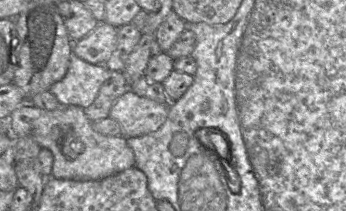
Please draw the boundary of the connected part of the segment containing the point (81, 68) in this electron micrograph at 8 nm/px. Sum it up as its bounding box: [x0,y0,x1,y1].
[49,51,110,106]

